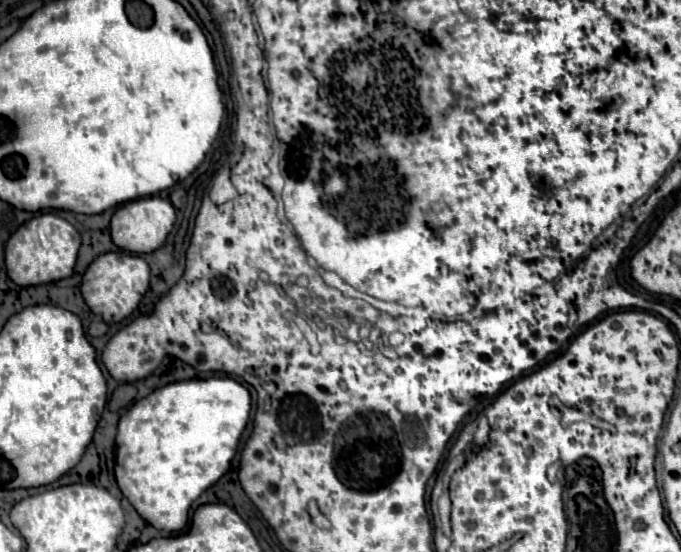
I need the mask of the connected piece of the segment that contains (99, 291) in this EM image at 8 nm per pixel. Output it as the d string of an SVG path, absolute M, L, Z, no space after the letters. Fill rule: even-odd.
M108 252L100 254L88 266L86 274L82 276L80 290L88 308L96 316L100 316L104 322L122 322L140 304L142 296L148 290L148 282L150 282L150 268L140 256L128 252Z

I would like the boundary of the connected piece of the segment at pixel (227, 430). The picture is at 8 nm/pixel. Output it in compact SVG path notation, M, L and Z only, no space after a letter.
M232 378L156 388L118 422L114 474L122 494L156 530L182 530L188 524L188 506L228 472L248 416L250 392Z

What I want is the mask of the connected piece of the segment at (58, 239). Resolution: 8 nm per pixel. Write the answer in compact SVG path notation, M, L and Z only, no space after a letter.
M54 214L36 216L26 224L22 224L6 242L8 276L18 286L36 286L68 278L74 270L78 248L80 248L80 234L70 222Z

